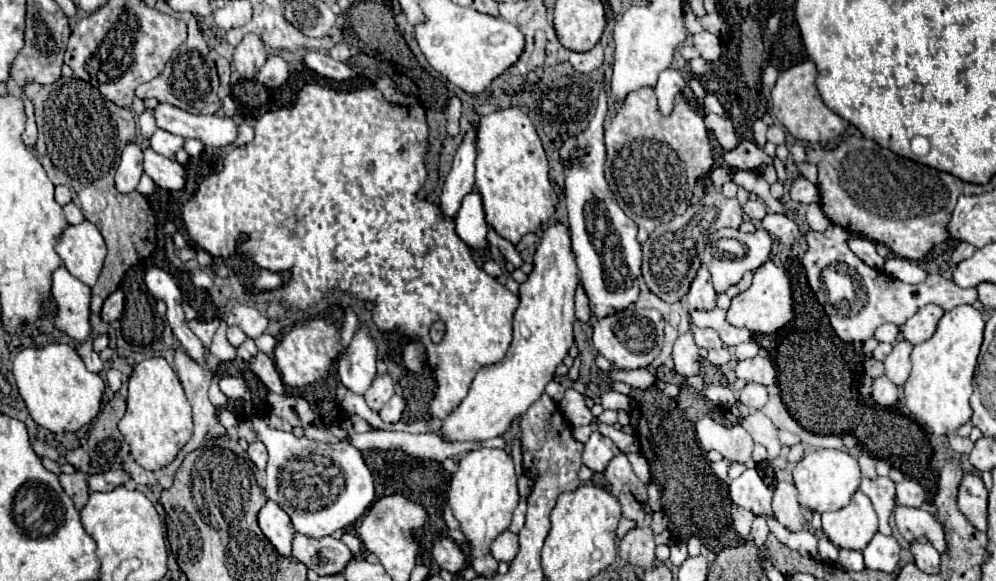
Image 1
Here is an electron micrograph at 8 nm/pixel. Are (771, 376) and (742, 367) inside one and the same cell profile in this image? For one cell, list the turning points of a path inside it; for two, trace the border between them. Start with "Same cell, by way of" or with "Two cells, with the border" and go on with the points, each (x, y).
Same cell, by way of (756, 370)

